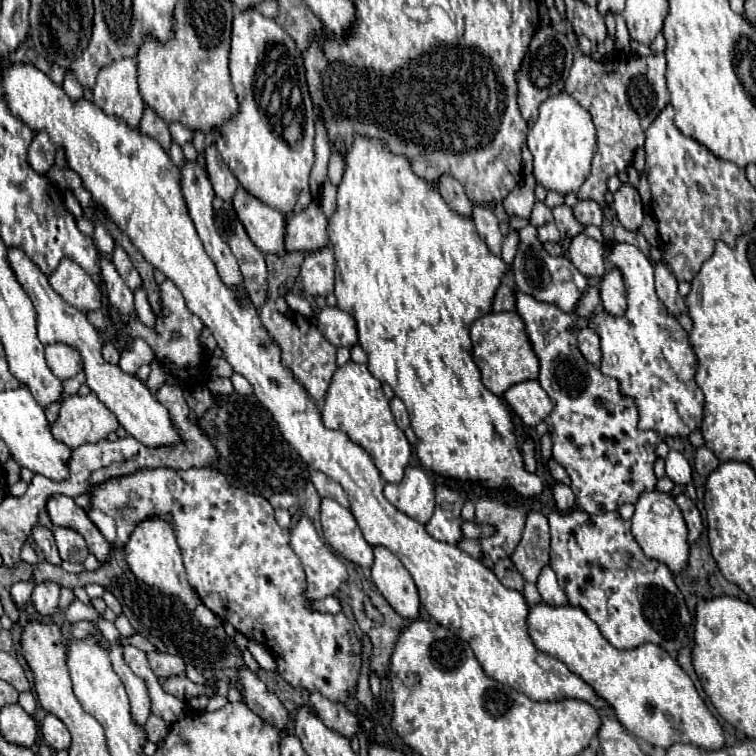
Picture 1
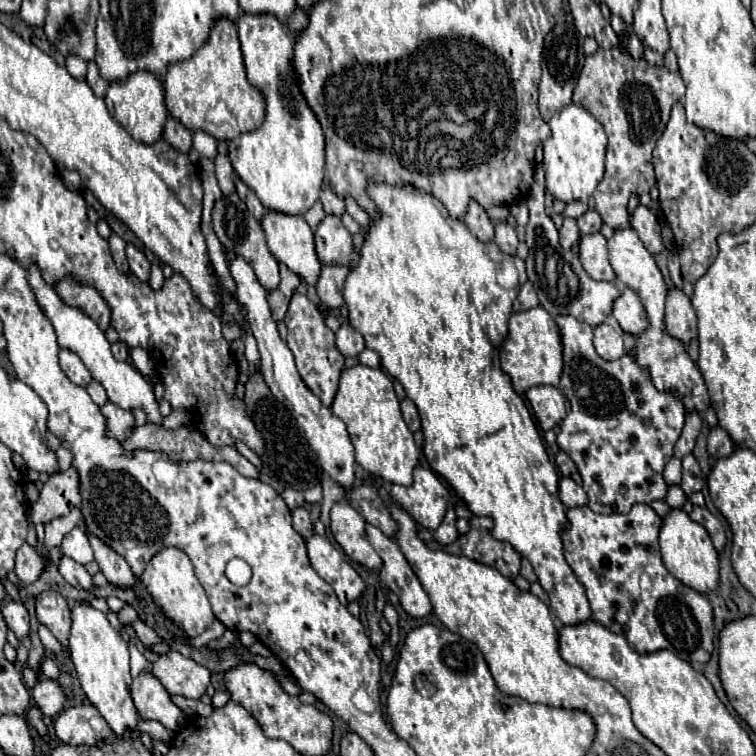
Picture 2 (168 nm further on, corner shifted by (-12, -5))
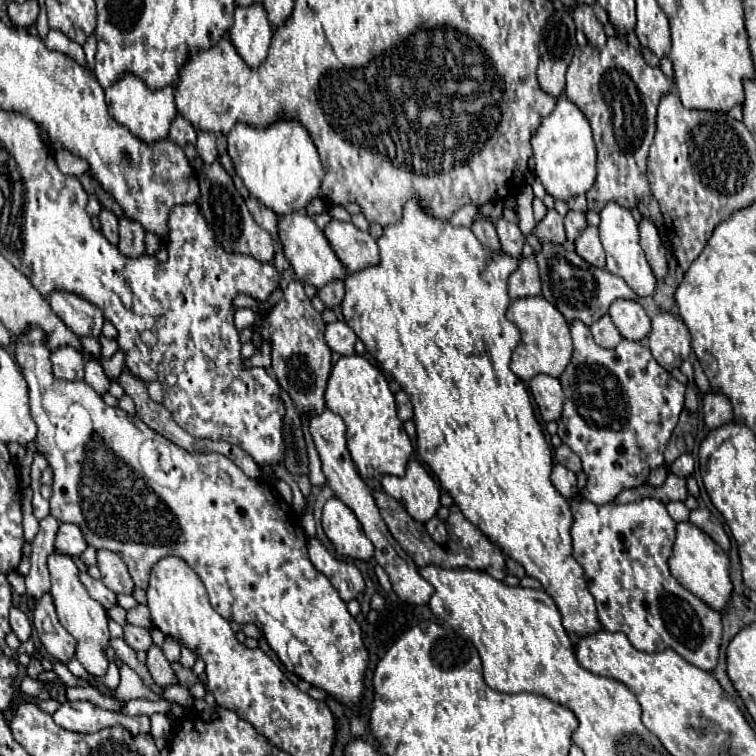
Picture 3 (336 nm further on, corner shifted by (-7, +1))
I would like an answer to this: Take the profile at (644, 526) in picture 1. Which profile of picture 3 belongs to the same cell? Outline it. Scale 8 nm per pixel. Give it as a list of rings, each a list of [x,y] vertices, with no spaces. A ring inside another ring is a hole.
[[[691,522],[677,524],[677,540],[673,546],[673,556],[669,560],[669,568],[671,574],[679,580],[679,584],[699,596],[709,608],[715,608],[717,612],[727,608],[733,592],[729,576],[729,556],[717,542],[713,542],[703,530],[699,530]]]

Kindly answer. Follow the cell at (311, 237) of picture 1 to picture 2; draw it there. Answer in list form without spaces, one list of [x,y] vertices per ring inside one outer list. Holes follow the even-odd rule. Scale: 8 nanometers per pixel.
[[[328,214],[314,230],[316,256],[322,264],[346,264],[354,266],[358,252],[352,246],[350,232],[342,226],[338,216]]]

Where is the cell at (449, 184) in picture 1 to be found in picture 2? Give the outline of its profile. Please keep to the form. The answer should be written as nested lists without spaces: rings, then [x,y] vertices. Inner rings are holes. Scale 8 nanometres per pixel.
[[[476,200],[468,202],[468,210],[466,210],[466,214],[464,214],[462,220],[466,222],[468,230],[470,230],[476,238],[480,238],[480,240],[484,240],[484,242],[488,242],[488,240],[494,238],[494,224],[492,224],[492,220],[488,218],[486,210],[484,210]]]

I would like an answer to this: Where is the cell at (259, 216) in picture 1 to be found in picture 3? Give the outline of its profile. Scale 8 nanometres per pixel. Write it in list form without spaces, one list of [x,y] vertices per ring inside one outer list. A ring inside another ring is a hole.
[[[293,212],[293,214],[279,218],[279,242],[281,242],[283,252],[285,252],[287,260],[291,262],[291,266],[295,268],[295,274],[299,276],[301,282],[307,282],[307,284],[315,286],[317,290],[321,290],[323,284],[329,284],[331,280],[347,278],[347,268],[341,264],[337,254],[333,252],[323,230],[305,212]]]

